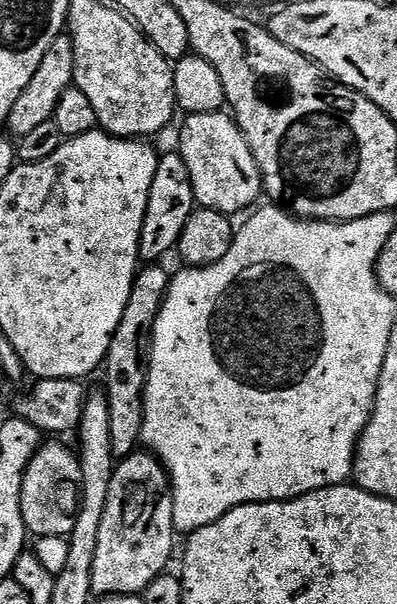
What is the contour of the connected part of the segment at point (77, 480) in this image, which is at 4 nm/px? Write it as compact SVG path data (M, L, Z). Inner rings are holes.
M41 443L22 482L22 518L33 537L72 535L80 513L82 470L80 457L64 444Z

